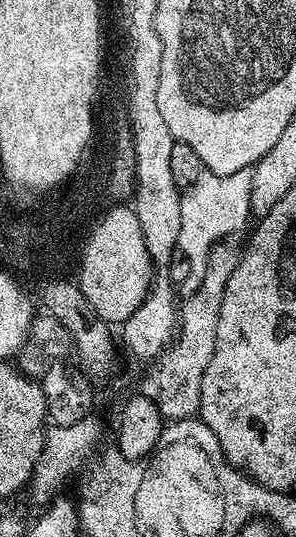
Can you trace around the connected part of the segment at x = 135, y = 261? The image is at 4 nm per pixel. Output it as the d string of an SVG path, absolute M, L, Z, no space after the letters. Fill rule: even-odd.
M125 203L116 204L100 214L98 221L101 222L85 241L81 270L75 281L96 317L106 323L124 323L150 291L155 280L153 260L149 257L147 243L143 243L143 227L139 227L136 208Z

